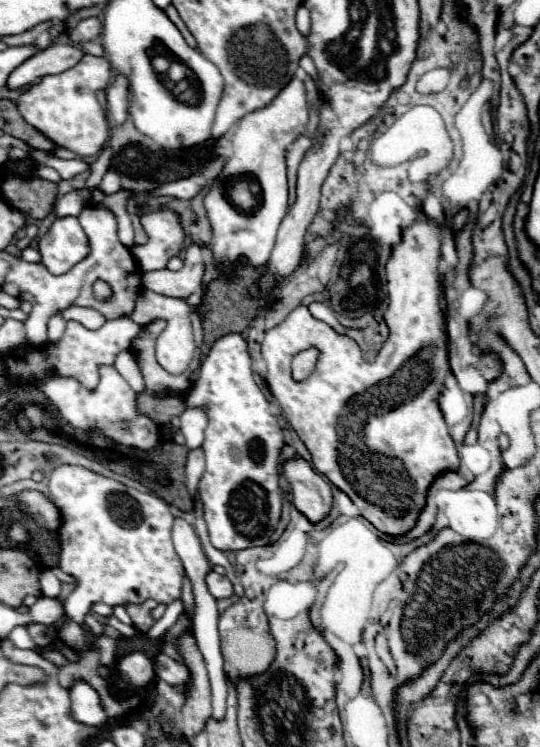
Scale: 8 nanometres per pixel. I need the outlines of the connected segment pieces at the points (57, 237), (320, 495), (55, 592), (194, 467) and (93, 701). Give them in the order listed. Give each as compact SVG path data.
M77 217L55 219L51 229L39 239L41 263L53 273L63 275L89 253L89 239Z
M295 455L283 463L283 475L291 485L295 507L313 523L321 521L333 503L329 481L309 461Z
M45 569L45 571L41 571L41 575L39 575L39 585L41 585L41 591L43 591L43 595L45 597L59 597L59 593L61 593L61 581L49 571L49 569Z
M193 449L187 455L187 489L191 497L197 493L197 483L205 471L205 455L201 449Z
M75 683L69 691L71 695L71 717L77 723L97 727L107 721L107 713L99 703L99 695L87 683Z

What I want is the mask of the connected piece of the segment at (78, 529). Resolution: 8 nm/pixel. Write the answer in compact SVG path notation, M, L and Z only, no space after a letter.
M57 465L49 477L49 495L61 513L59 569L77 579L75 591L63 601L67 619L83 623L91 605L97 601L107 603L111 607L143 603L145 599L155 599L157 603L169 605L181 597L181 581L185 569L179 555L173 549L173 515L163 499L159 499L153 493L127 487L117 479L105 477L81 465Z

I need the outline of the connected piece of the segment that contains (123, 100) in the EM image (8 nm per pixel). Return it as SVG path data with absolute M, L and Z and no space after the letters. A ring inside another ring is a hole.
M117 75L115 81L107 87L107 109L115 123L125 123L127 119L127 105L129 105L129 83L123 75Z

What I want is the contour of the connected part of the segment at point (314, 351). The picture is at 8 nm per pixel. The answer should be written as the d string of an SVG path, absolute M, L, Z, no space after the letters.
M309 347L305 351L299 351L293 357L293 379L297 379L297 381L307 379L315 369L317 359L319 359L319 349L317 347Z

